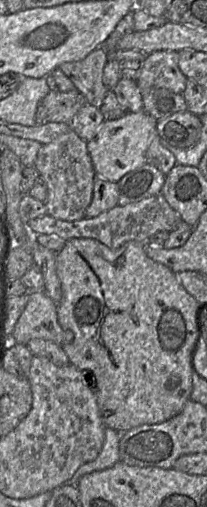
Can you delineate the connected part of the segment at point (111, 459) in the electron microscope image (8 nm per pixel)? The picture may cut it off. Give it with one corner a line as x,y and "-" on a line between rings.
105,427
105,440
98,456
94,460
83,464
66,484
76,485
84,475
110,468
119,462
119,442
122,433
124,432

